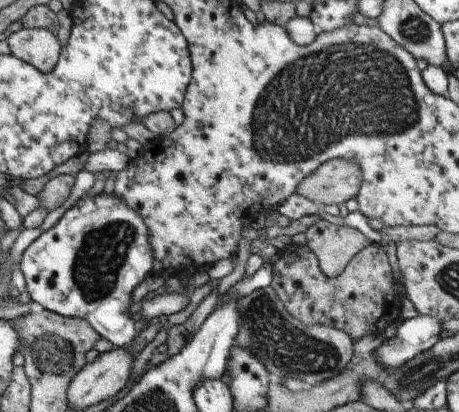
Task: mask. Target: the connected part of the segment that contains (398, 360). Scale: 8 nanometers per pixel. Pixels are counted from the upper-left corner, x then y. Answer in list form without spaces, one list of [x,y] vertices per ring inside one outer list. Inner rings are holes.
[[[418,314],[416,317],[405,319],[400,327],[398,327],[396,337],[387,339],[375,351],[378,363],[386,369],[384,375],[386,375],[388,371],[394,371],[396,367],[404,365],[406,361],[410,361],[414,356],[434,347],[440,339],[441,331],[442,325],[440,325],[440,319],[438,319],[438,317],[428,317],[426,315]]]

